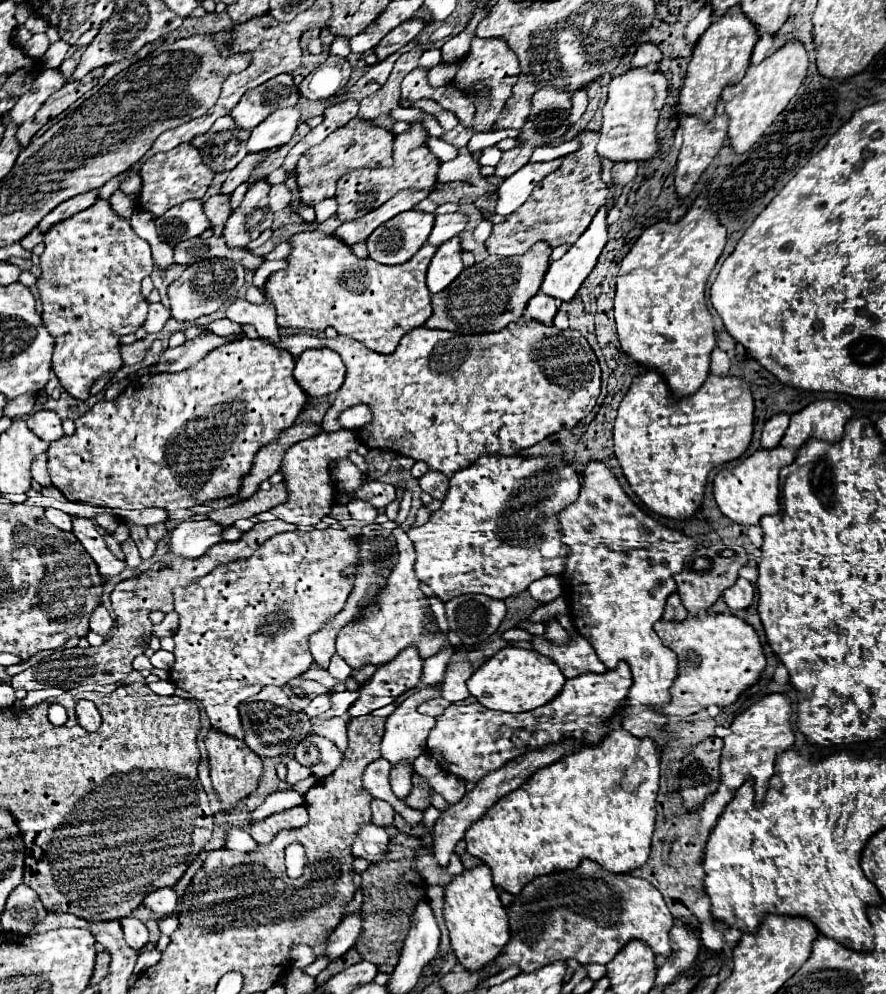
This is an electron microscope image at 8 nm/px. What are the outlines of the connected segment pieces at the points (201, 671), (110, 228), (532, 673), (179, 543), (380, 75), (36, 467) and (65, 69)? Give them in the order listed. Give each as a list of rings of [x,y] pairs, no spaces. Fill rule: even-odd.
[[[345,530],[281,532],[265,540],[253,556],[221,564],[197,582],[185,588],[175,588],[179,630],[173,636],[175,664],[169,672],[171,682],[185,690],[189,698],[205,710],[217,730],[243,738],[239,702],[257,694],[265,686],[285,686],[313,664],[307,646],[309,636],[341,612],[353,588],[355,566],[359,562],[357,552],[357,542]]]
[[[97,200],[87,210],[51,226],[45,234],[45,252],[39,260],[41,276],[37,278],[37,290],[43,302],[41,318],[49,334],[55,338],[53,372],[71,396],[87,400],[91,386],[99,378],[115,374],[123,366],[117,348],[119,338],[135,332],[147,318],[147,300],[141,296],[141,280],[153,270],[151,246],[133,232],[129,220],[119,216],[107,200]]]
[[[515,646],[501,648],[485,664],[481,664],[467,680],[469,692],[489,710],[501,712],[529,712],[549,700],[553,700],[565,684],[565,676],[559,666],[535,650],[523,650]]]
[[[211,520],[201,522],[181,522],[177,528],[169,532],[167,552],[185,558],[197,558],[207,552],[209,546],[221,542],[221,526]]]
[[[417,35],[414,40],[412,40],[409,44],[407,44],[407,46],[405,46],[405,48],[402,48],[396,53],[390,55],[384,61],[381,61],[383,63],[377,63],[373,65],[363,77],[361,77],[353,86],[351,86],[351,93],[362,88],[362,86],[364,86],[369,81],[375,81],[380,84],[380,87],[383,86],[393,69],[393,66],[395,64],[394,62],[398,60],[401,54],[412,50],[417,45],[419,37],[420,35]]]
[[[39,454],[37,456],[37,462],[35,464],[31,464],[31,476],[33,476],[33,480],[35,482],[39,482],[41,486],[53,486],[51,484],[51,478],[49,478],[49,474],[47,474],[47,460],[45,460],[45,454]]]
[[[77,48],[77,52],[59,66],[59,72],[63,74],[65,80],[71,80],[73,72],[75,72],[75,68],[77,68],[77,62],[79,62],[79,58],[81,58],[81,54],[83,54],[83,50],[85,50],[85,48]]]

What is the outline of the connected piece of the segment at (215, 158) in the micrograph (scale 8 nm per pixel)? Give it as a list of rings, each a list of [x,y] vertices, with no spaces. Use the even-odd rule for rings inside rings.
[[[223,116],[211,126],[211,130],[206,134],[197,136],[191,143],[195,146],[202,146],[203,143],[207,142],[209,148],[211,146],[223,146],[223,150],[219,150],[219,152],[201,150],[205,166],[211,168],[215,174],[223,174],[223,172],[233,170],[245,158],[247,138],[249,138],[247,130],[237,128],[231,116]],[[199,138],[207,138],[207,140],[201,140],[202,144],[198,144]],[[210,138],[213,138],[213,140],[208,140]]]

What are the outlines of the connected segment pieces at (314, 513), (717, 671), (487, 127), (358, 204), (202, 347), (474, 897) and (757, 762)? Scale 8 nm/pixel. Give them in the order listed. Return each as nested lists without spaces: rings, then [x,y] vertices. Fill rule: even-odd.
[[[323,428],[319,434],[293,444],[287,448],[279,472],[283,474],[283,484],[287,488],[287,502],[271,508],[269,512],[275,514],[275,518],[295,524],[299,528],[317,524],[323,516],[331,512],[331,506],[335,504],[335,482],[331,478],[331,466],[337,460],[347,460],[353,450],[357,450],[361,444],[357,432],[353,430],[335,430],[325,432]]]
[[[703,612],[703,614],[687,618],[683,622],[659,620],[655,624],[655,632],[661,638],[661,642],[677,654],[677,660],[679,660],[677,678],[671,684],[671,702],[667,702],[665,706],[659,706],[659,714],[665,714],[665,716],[691,716],[711,704],[715,704],[719,708],[729,706],[739,698],[739,694],[745,688],[749,688],[751,684],[755,684],[759,680],[761,670],[765,668],[765,656],[763,656],[763,648],[761,648],[757,632],[745,620],[741,620],[733,614]]]
[[[473,36],[471,40],[471,48],[469,52],[459,60],[459,70],[453,78],[453,84],[457,90],[461,90],[469,100],[473,100],[475,104],[475,120],[473,120],[473,128],[467,128],[463,126],[461,122],[451,130],[451,132],[443,132],[441,140],[447,142],[447,144],[453,144],[457,150],[465,148],[467,142],[471,140],[473,134],[479,134],[479,132],[493,132],[495,128],[495,120],[497,116],[501,114],[509,94],[511,94],[511,88],[515,86],[517,82],[517,76],[519,76],[521,68],[519,68],[519,60],[515,56],[515,52],[509,48],[507,42],[503,42],[503,38],[477,38]],[[481,84],[489,94],[487,96],[481,96],[475,86]]]
[[[413,122],[411,130],[397,134],[395,144],[393,144],[393,158],[395,164],[389,168],[375,168],[375,170],[353,170],[339,178],[337,182],[337,220],[339,222],[351,222],[367,212],[379,208],[387,200],[391,200],[399,190],[427,190],[437,182],[437,170],[439,170],[439,160],[431,150],[425,146],[425,130]]]
[[[205,332],[199,334],[193,340],[187,340],[185,344],[181,344],[179,348],[167,348],[161,358],[159,358],[159,372],[179,372],[185,370],[193,364],[197,364],[209,350],[219,348],[221,344],[227,344],[235,340],[233,336],[219,336],[215,332]]]
[[[479,864],[473,868],[465,868],[461,874],[453,876],[453,880],[445,886],[443,896],[443,918],[451,938],[451,950],[465,970],[479,970],[487,962],[491,962],[505,946],[509,938],[507,914],[491,880],[491,870],[487,864]]]
[[[767,694],[755,704],[751,704],[745,712],[735,716],[729,726],[731,734],[723,738],[723,754],[721,754],[721,782],[729,790],[737,790],[741,782],[753,778],[755,790],[759,796],[765,794],[767,782],[773,772],[775,756],[793,746],[795,734],[791,728],[791,700],[787,694]]]

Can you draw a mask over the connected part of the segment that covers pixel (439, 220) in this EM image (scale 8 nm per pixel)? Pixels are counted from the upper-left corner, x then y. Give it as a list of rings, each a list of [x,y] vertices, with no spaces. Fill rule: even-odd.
[[[445,214],[445,216],[435,216],[435,226],[431,236],[427,238],[429,244],[433,246],[441,246],[443,242],[455,238],[467,224],[467,216],[465,214]]]

